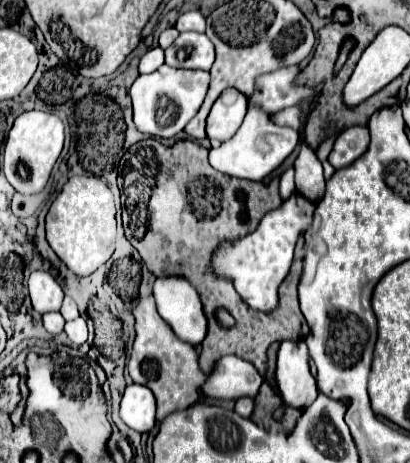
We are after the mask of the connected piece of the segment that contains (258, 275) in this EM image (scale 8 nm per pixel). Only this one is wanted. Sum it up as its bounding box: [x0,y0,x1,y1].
[209,193,315,313]

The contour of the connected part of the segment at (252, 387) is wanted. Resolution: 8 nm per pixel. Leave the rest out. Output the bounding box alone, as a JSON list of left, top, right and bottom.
[201,355,261,399]

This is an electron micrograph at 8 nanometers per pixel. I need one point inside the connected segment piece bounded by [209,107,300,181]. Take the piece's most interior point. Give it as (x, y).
(260, 146)

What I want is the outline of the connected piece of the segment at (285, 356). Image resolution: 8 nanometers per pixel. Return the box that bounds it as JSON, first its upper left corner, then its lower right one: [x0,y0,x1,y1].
[277,341,317,409]

